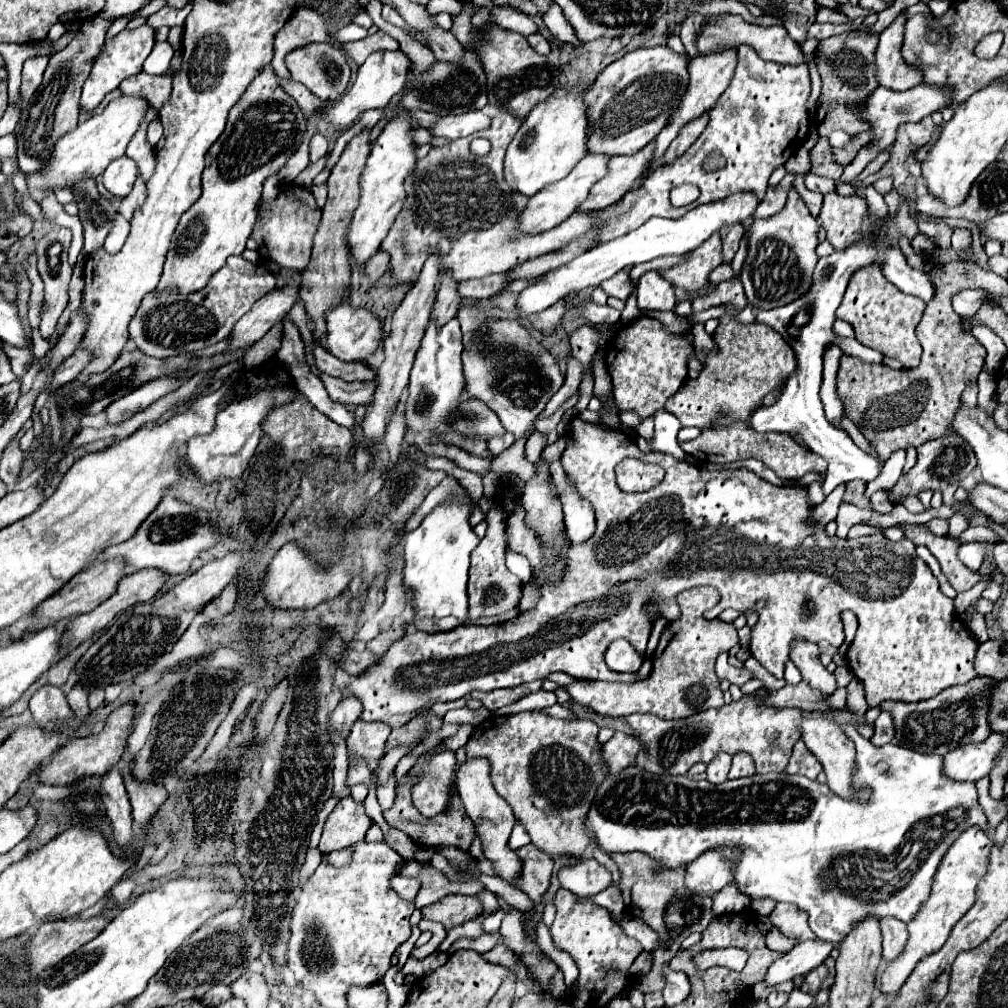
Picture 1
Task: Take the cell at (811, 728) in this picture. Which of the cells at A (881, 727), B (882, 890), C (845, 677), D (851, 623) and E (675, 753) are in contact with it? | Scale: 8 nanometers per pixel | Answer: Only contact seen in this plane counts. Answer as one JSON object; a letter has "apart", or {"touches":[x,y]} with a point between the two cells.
{"A":"apart","B":{"touches":[852,769]},"C":"apart","D":"apart","E":{"touches":[799,726]}}

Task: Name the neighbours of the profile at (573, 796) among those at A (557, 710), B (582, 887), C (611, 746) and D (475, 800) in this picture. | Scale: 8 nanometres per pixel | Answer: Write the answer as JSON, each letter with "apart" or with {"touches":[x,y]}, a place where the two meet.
{"A":{"touches":[556,717]},"B":{"touches":[580,860]},"C":{"touches":[603,760]},"D":{"touches":[493,785]}}

